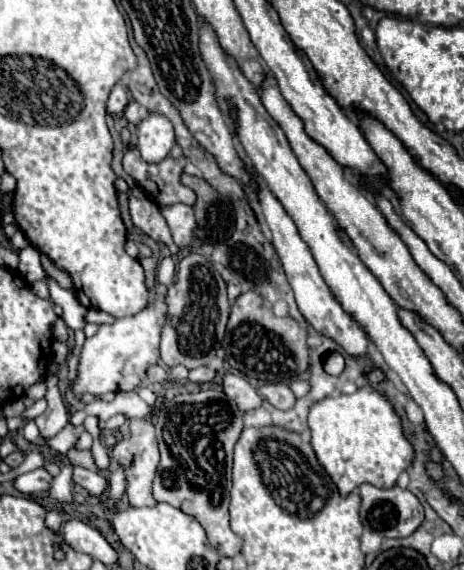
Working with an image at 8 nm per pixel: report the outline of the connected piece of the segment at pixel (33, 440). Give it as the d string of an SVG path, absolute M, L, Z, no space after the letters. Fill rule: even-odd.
M28 421L28 425L24 427L22 435L24 435L24 439L26 439L30 445L34 445L34 447L40 447L40 449L42 449L42 447L46 445L46 439L40 435L40 431L38 431L38 427L36 427L34 421Z

